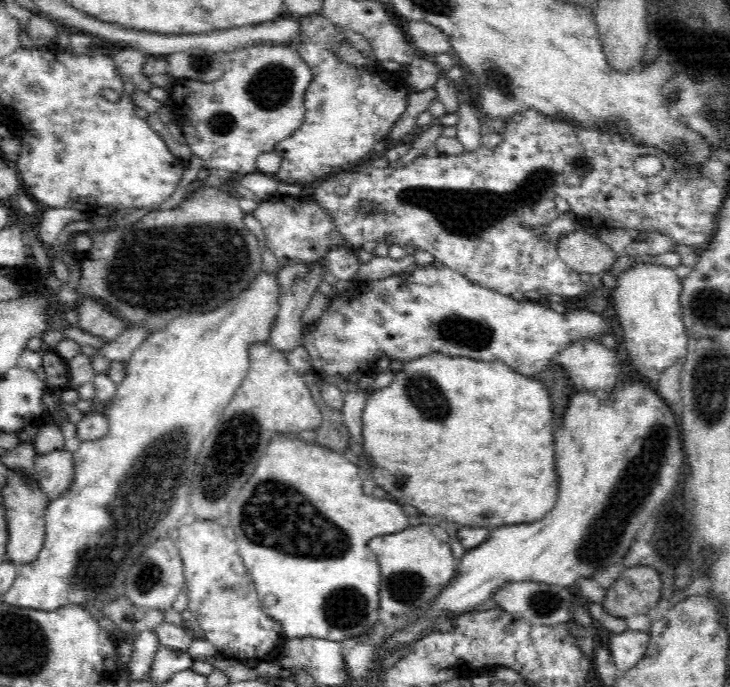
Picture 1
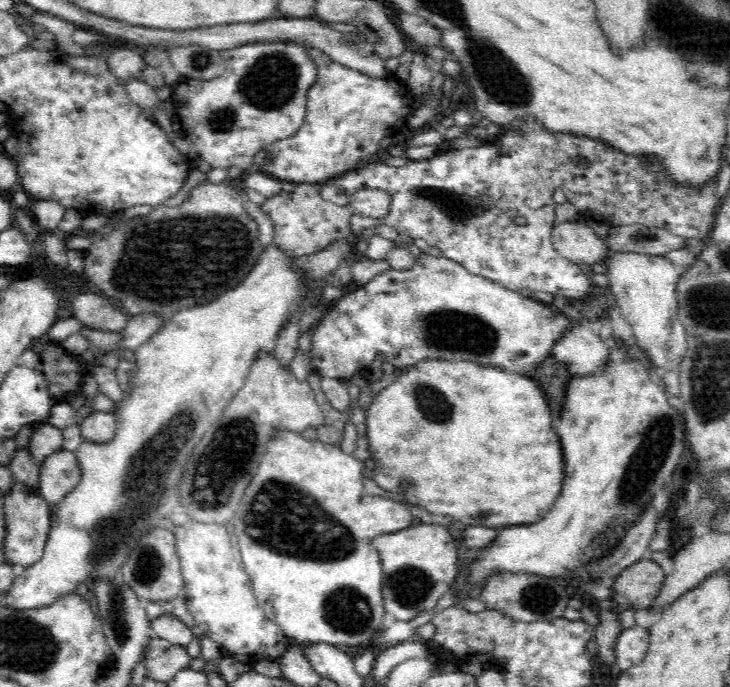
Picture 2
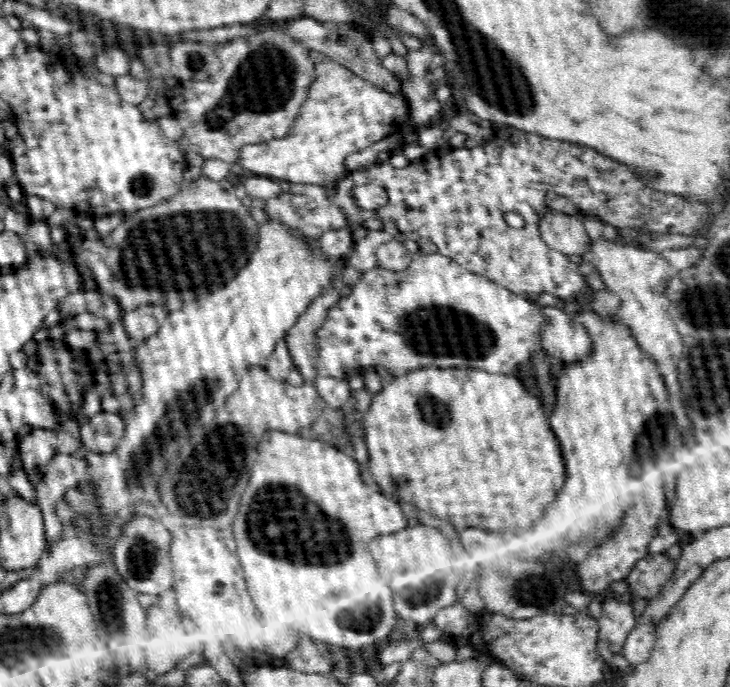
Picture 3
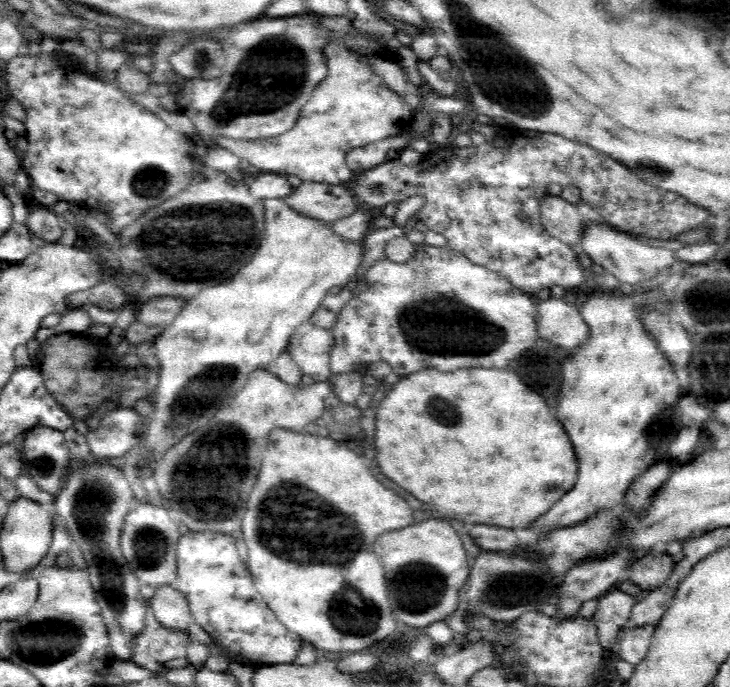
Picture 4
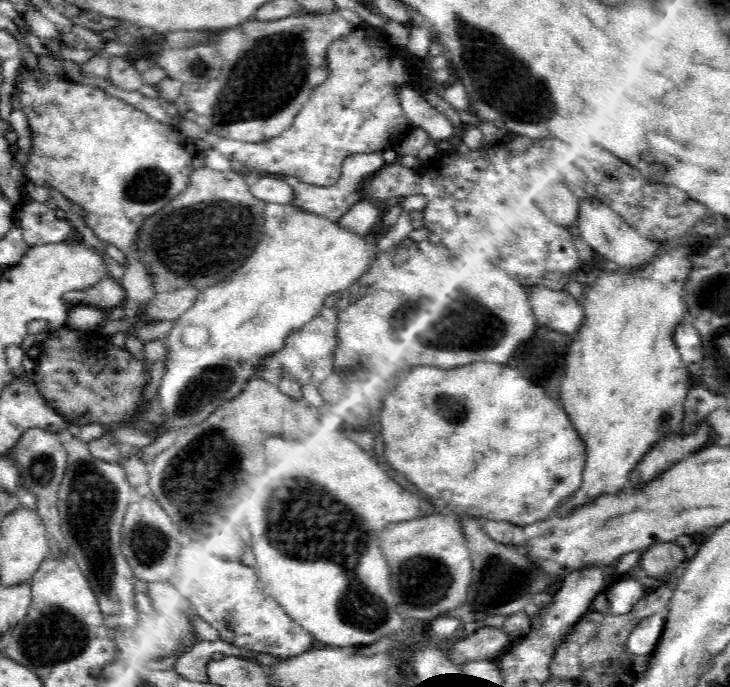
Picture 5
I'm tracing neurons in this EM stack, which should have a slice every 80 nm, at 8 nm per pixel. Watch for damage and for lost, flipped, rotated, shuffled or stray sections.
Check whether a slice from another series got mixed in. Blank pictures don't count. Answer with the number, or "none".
none

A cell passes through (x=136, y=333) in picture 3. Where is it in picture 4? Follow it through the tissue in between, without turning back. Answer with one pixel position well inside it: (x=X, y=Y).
(x=162, y=311)

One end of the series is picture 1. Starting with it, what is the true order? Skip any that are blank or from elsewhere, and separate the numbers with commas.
1, 2, 3, 4, 5

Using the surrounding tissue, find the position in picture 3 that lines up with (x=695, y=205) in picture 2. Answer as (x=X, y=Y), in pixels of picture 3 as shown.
(x=689, y=207)

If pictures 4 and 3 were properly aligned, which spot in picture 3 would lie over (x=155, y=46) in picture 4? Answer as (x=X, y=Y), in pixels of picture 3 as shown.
(x=149, y=48)

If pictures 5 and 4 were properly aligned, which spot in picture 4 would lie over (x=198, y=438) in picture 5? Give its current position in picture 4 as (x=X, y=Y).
(x=202, y=433)

